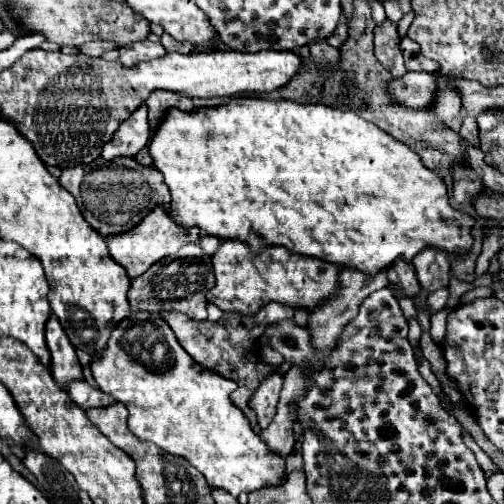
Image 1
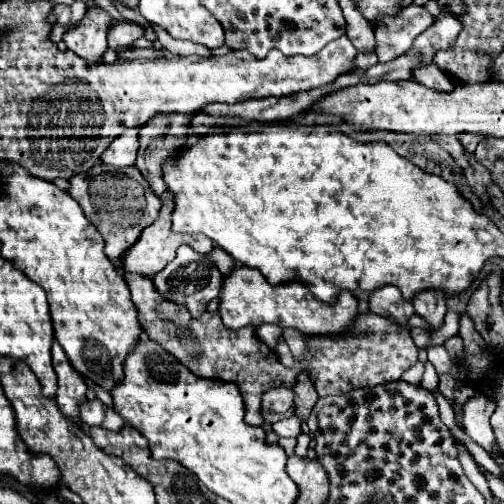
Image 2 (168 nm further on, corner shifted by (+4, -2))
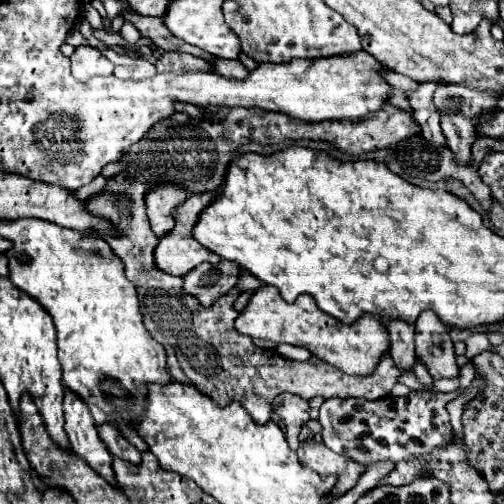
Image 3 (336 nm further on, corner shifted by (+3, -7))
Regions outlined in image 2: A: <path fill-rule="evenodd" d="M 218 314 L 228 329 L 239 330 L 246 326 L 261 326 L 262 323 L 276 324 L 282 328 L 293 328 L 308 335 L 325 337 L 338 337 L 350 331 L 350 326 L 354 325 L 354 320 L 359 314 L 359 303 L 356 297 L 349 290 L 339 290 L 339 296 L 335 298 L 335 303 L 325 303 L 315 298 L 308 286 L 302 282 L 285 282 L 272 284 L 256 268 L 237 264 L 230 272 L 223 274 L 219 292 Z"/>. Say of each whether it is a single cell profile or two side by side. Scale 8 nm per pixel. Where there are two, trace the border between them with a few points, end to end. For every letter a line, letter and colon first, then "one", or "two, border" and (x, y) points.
A: one

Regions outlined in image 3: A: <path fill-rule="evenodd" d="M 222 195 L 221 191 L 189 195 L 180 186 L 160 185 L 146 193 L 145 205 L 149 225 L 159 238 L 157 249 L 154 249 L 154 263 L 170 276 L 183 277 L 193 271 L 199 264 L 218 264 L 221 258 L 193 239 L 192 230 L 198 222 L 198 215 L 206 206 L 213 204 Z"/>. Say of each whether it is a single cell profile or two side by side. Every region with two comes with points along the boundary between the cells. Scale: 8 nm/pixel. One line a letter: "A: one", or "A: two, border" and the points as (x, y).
A: two, border (189, 195), (173, 211), (172, 228), (159, 239)

